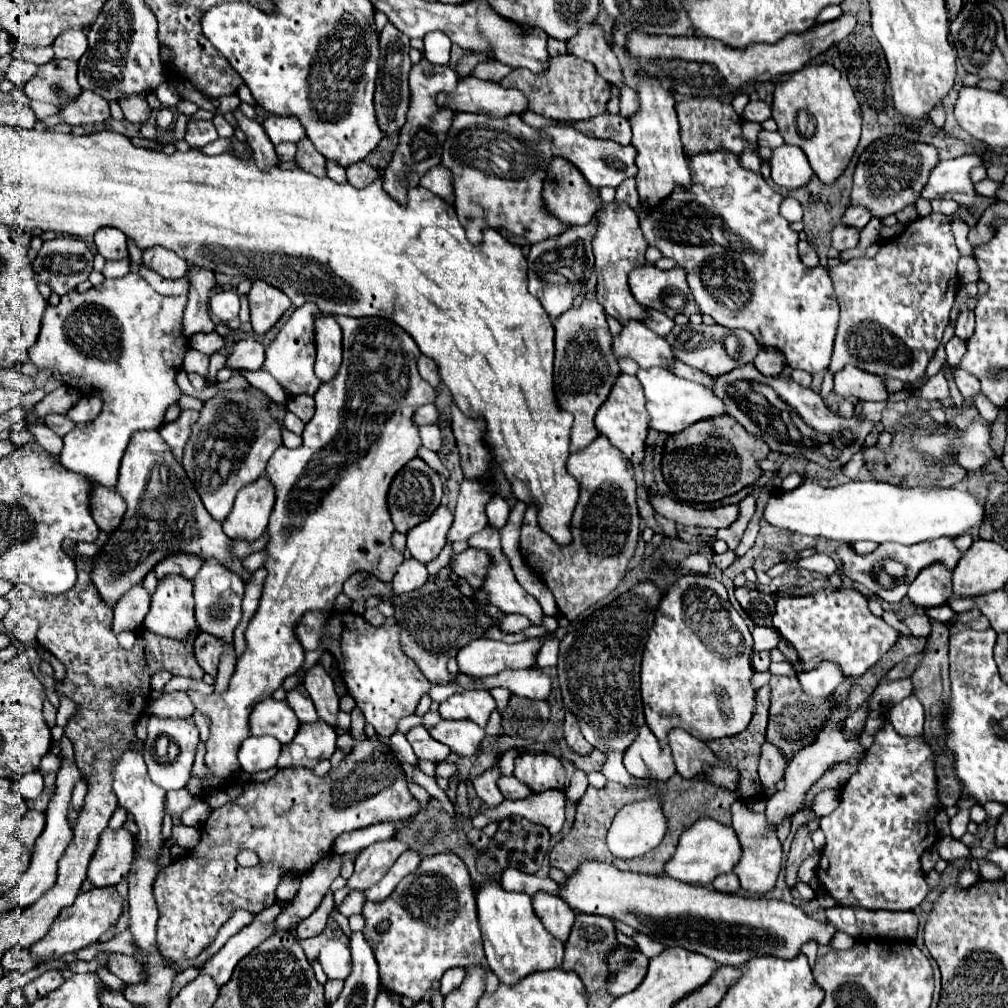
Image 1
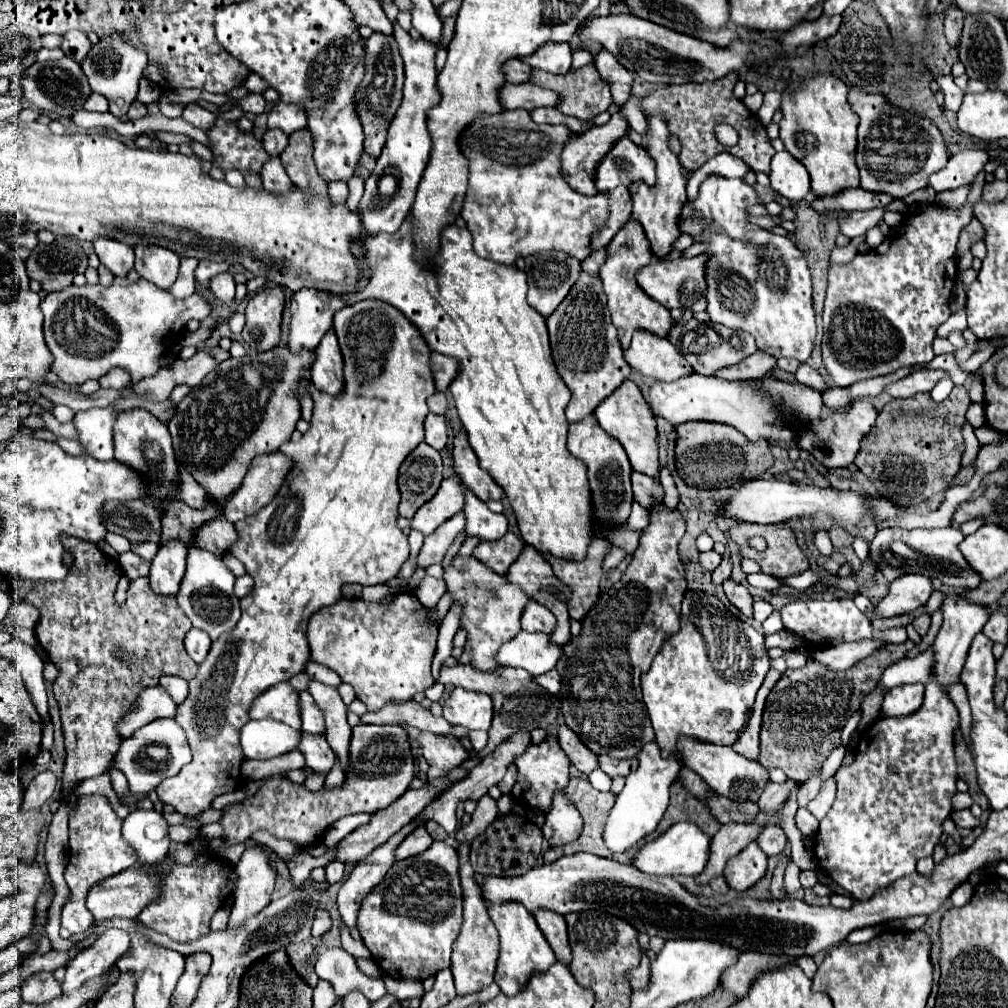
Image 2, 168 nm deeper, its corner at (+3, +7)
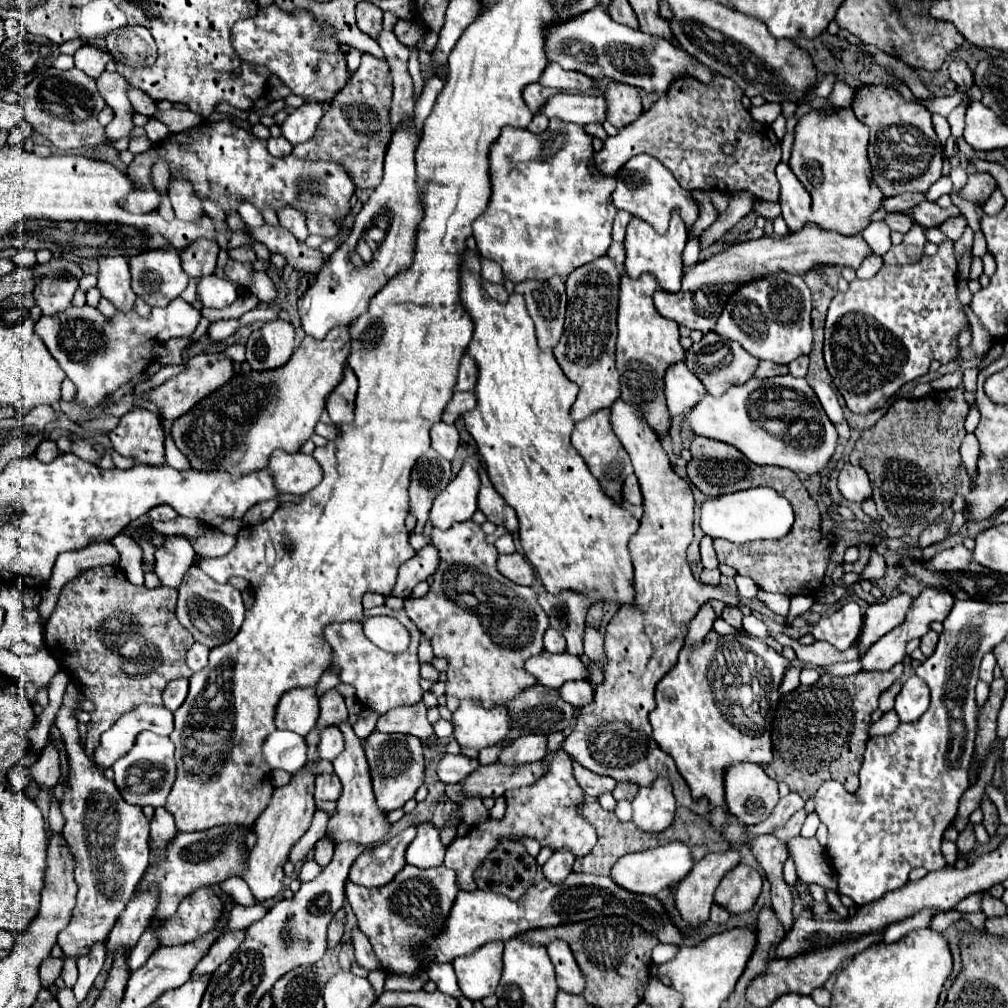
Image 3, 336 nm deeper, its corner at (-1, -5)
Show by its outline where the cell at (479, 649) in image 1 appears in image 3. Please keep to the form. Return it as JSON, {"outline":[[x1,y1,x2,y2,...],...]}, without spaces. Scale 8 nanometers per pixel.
{"outline":[[541,652,525,662,527,672,531,672,539,684,549,688,559,688,569,680,585,680,587,668,585,664,573,654,551,654]]}

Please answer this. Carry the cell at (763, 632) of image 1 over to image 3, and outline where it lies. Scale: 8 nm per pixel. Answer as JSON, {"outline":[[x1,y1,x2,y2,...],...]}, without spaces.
{"outline":[[792,596,787,621,791,623,798,615,807,612,814,602,812,596]]}

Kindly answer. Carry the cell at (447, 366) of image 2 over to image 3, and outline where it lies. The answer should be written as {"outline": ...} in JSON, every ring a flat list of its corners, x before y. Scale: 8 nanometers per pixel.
{"outline":[[463,356,461,358,461,366,459,366,459,380,457,380,457,386,455,390,457,392,465,392,465,390,473,390,475,388,475,382,477,382,477,366,475,366,475,360,471,356]]}

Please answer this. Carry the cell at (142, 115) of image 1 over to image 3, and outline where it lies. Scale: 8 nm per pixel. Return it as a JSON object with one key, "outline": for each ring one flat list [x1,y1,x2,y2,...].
{"outline":[[149,118,149,122,145,124,145,132,147,132,147,138,149,138,151,142,161,142,161,140,167,138,167,134,169,134,167,126,165,126,163,122,155,120,155,118]]}

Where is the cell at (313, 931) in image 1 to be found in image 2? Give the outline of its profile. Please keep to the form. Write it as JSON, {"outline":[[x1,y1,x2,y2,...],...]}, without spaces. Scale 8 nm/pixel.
{"outline":[[317,910,317,914,315,914,315,922,313,922,313,928,311,928,311,934,317,938,317,936,325,934,329,928,331,928,329,912,325,912,325,910]]}

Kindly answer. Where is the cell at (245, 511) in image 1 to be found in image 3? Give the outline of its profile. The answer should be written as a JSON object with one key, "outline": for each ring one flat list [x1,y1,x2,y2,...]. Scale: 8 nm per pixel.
{"outline":[[275,450,267,468,271,470,281,494,307,494,323,478,319,462,315,462,311,454,303,452,287,454,283,450]]}

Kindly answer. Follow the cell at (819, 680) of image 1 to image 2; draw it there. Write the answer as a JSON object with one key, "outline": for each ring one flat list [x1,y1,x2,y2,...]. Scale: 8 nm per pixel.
{"outline":[[871,640,837,644,837,646,827,646,827,648,815,650,811,654,811,660,827,666,833,672,843,672,843,670,855,666,859,660,867,658,867,654,871,654,873,650,877,650,881,646,883,646,881,642,871,642]]}

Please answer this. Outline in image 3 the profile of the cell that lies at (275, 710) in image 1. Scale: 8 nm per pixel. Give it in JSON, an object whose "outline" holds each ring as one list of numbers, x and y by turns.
{"outline":[[295,688,283,694,277,706,275,724,281,730,291,730,305,736,315,728,319,718,319,702,315,688]]}

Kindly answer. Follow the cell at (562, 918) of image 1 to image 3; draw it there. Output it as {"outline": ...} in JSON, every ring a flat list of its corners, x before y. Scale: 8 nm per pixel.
{"outline":[[553,940,547,946,547,952,549,952,549,958,555,966,559,988,569,994,581,994,585,990,585,978,577,966,567,942]]}

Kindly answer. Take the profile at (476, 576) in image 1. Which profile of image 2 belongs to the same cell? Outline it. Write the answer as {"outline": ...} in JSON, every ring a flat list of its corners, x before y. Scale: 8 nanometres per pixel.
{"outline":[[507,532,499,540,481,540,473,550,473,558,477,558,493,572,505,574,507,568,517,560,523,546,525,542,521,544,519,536,515,536,513,532]]}

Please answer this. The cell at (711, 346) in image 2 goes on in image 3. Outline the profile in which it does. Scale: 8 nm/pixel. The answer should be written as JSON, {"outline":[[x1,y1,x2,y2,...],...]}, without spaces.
{"outline":[[709,332,703,336,701,342,693,344,691,350,687,350,685,364,703,382,703,386,707,388,707,392,711,396,721,396,729,386,737,386,737,384,747,382,755,374,759,360,755,356,751,356,749,352,745,352,737,342,725,340,725,338,717,336,715,332]]}

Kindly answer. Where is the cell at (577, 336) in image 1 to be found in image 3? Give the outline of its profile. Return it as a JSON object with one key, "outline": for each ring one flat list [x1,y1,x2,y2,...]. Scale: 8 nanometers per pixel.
{"outline":[[605,256,605,258,597,258,595,262,589,262,587,266,579,266,579,270,573,270,567,278,565,278,565,286,567,286,567,316,565,316,565,332,559,340,559,344,555,346,553,354,559,362,559,366,563,368,565,376,575,382,581,390,579,396,571,408,571,416,575,422,591,416,593,412,601,410,601,408,609,408,613,406,613,402,619,398,621,394,621,384,619,384,619,372,615,370,615,340,617,340,617,304,619,304,619,278,621,272,617,268,617,264]]}

